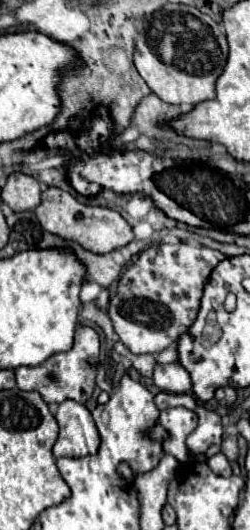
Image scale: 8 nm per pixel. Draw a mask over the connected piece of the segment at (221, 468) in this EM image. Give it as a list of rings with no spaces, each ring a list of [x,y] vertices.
[[[223,453],[213,455],[213,457],[207,461],[207,465],[211,467],[211,471],[213,471],[215,475],[219,475],[219,477],[231,477],[231,467],[229,467],[229,461],[227,461],[227,457],[225,457]]]

